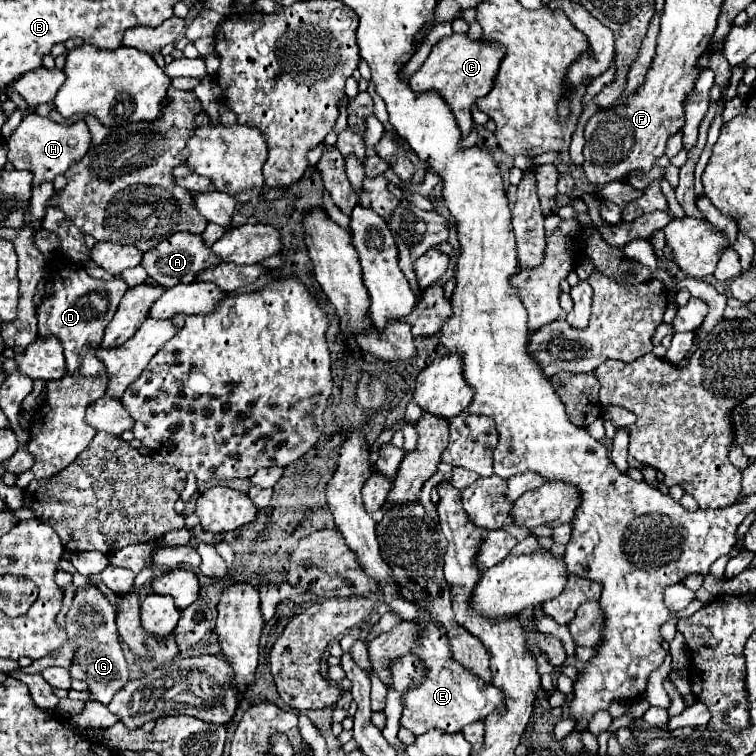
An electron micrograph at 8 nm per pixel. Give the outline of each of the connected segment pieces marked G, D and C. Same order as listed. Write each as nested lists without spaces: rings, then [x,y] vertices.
[[[88,587],[76,593],[74,609],[70,609],[66,615],[66,633],[68,639],[78,639],[78,649],[70,665],[72,679],[86,681],[88,691],[94,695],[94,699],[108,705],[118,689],[128,683],[128,669],[116,629],[116,609],[106,601],[100,589]]]
[[[54,253],[54,255],[56,257],[52,257],[48,263],[48,279],[52,281],[52,293],[36,309],[38,333],[42,337],[60,339],[64,347],[68,375],[74,375],[74,371],[80,367],[80,361],[82,361],[82,355],[80,355],[82,347],[88,345],[96,349],[100,345],[104,327],[114,317],[118,301],[126,293],[128,285],[122,279],[112,279],[112,281],[92,279],[82,267],[62,257],[62,253]]]
[[[454,33],[452,37],[440,39],[434,45],[434,53],[428,57],[428,61],[408,79],[410,89],[414,93],[424,93],[424,91],[436,91],[446,105],[450,107],[462,137],[466,137],[472,129],[472,115],[470,115],[470,107],[474,105],[474,101],[482,95],[488,93],[492,81],[494,81],[494,73],[498,71],[500,59],[502,59],[504,51],[498,47],[498,43],[490,45],[490,43],[482,43],[482,41],[470,41],[468,35],[458,35]]]

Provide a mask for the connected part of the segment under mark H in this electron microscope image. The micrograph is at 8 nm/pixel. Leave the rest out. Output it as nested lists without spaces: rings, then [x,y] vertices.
[[[30,113],[22,123],[16,127],[12,137],[6,141],[8,145],[8,159],[18,171],[30,171],[34,175],[34,187],[44,181],[54,181],[58,175],[64,175],[74,161],[80,161],[90,147],[90,133],[84,121],[74,123],[54,123],[48,117],[40,117]]]

